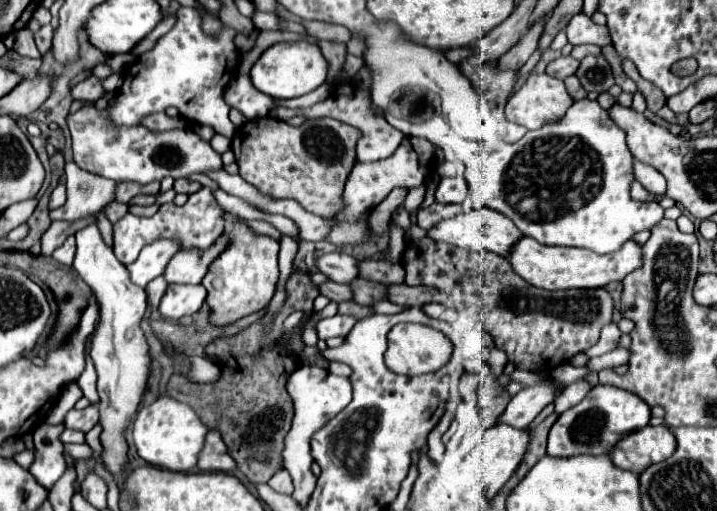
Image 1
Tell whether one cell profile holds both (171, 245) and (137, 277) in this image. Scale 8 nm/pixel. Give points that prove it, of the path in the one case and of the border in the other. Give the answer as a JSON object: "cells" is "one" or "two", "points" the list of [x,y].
{"cells":"one","points":[[159,262],[140,271]]}

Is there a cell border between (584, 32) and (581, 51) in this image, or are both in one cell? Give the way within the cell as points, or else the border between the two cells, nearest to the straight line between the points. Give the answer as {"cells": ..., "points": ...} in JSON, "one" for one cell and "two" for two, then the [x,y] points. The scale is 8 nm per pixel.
{"cells":"two","points":[[574,46],[593,44],[602,48]]}

